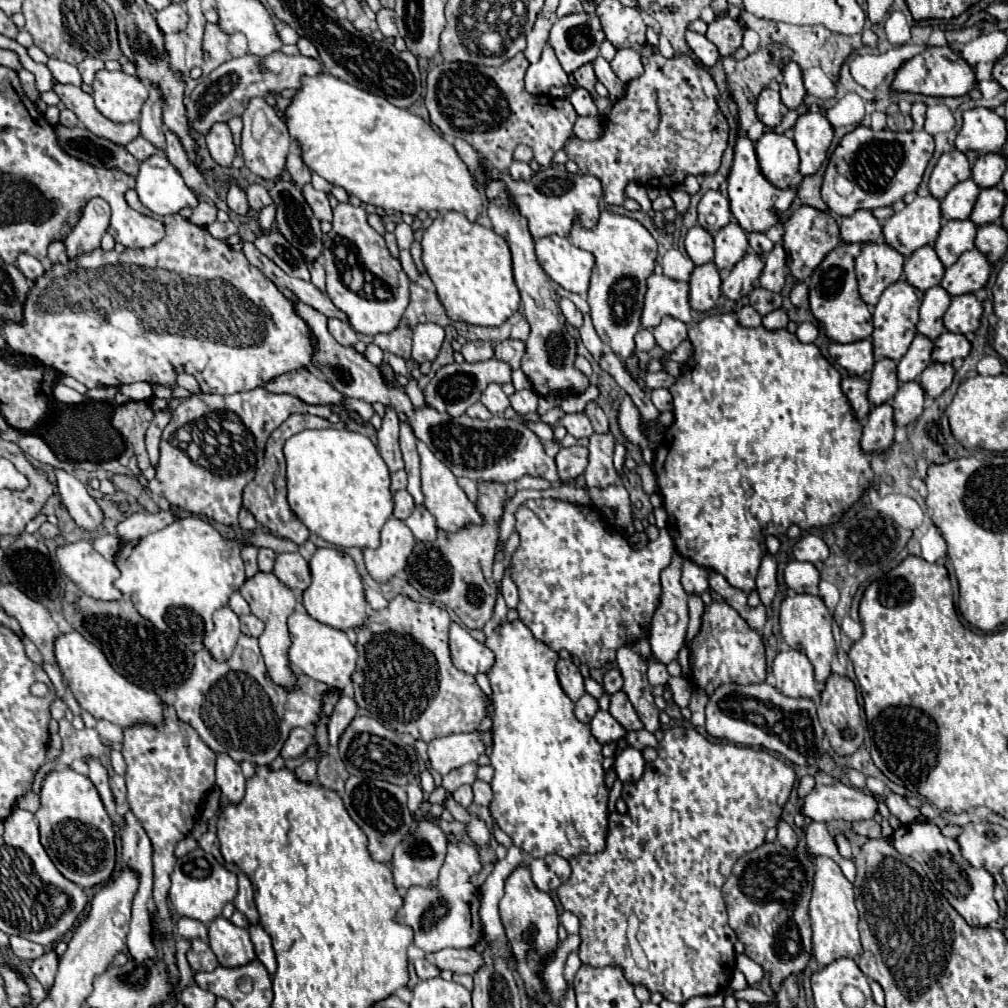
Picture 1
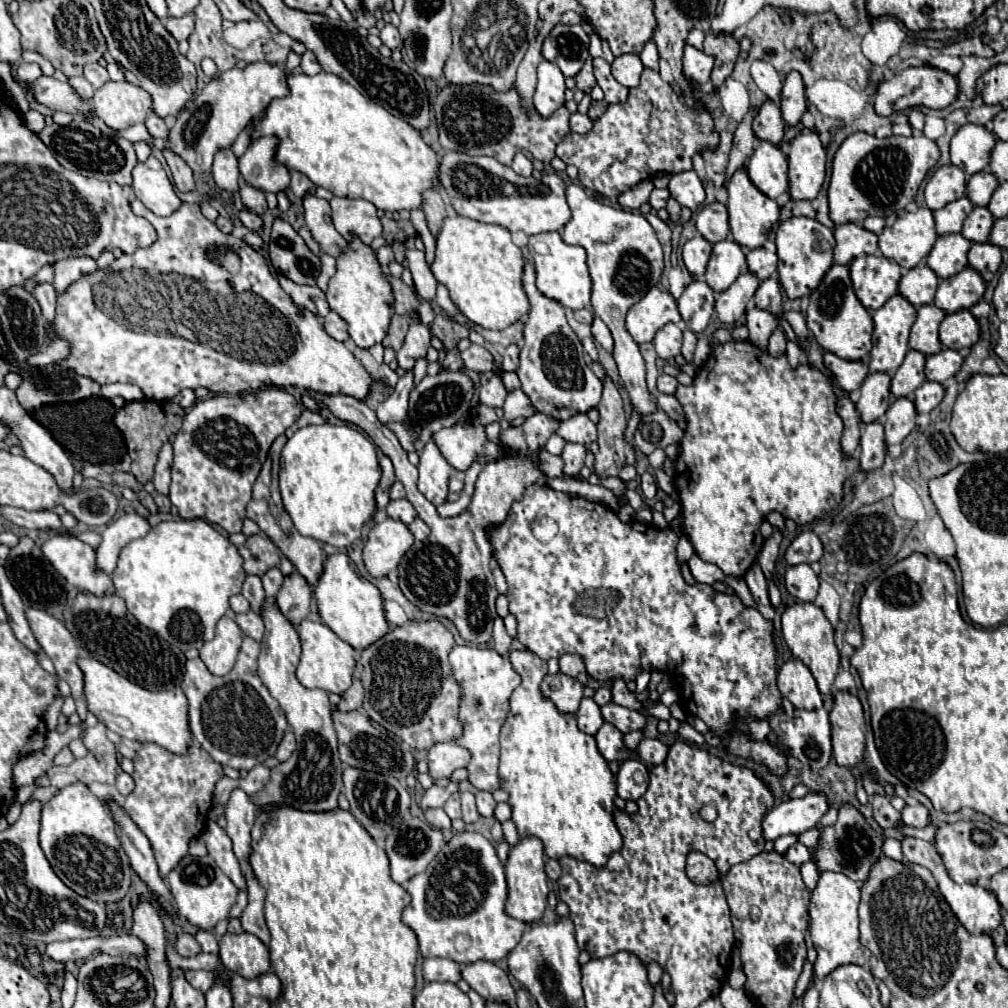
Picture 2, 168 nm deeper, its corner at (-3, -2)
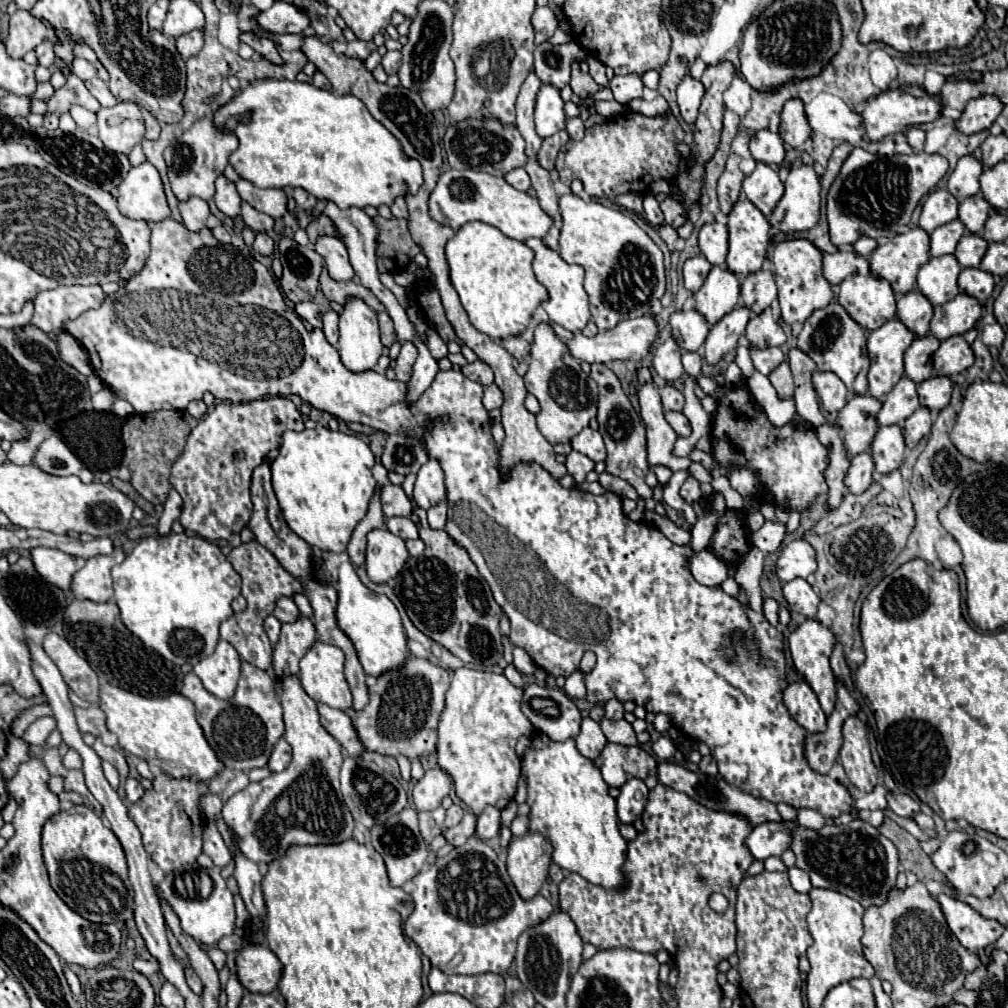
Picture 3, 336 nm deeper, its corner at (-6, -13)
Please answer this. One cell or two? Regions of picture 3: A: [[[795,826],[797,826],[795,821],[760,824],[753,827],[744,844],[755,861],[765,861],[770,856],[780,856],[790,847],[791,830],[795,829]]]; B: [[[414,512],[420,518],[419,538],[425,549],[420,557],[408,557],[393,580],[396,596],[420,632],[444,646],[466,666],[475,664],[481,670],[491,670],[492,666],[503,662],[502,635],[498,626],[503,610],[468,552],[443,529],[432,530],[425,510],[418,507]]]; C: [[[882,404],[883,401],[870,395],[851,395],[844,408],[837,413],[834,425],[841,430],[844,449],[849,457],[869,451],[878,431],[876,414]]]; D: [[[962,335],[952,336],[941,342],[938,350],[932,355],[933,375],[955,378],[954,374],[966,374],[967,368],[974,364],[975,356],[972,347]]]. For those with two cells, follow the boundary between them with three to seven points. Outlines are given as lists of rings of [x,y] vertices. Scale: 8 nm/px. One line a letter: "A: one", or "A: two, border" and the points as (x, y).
A: one
B: one
C: one
D: one

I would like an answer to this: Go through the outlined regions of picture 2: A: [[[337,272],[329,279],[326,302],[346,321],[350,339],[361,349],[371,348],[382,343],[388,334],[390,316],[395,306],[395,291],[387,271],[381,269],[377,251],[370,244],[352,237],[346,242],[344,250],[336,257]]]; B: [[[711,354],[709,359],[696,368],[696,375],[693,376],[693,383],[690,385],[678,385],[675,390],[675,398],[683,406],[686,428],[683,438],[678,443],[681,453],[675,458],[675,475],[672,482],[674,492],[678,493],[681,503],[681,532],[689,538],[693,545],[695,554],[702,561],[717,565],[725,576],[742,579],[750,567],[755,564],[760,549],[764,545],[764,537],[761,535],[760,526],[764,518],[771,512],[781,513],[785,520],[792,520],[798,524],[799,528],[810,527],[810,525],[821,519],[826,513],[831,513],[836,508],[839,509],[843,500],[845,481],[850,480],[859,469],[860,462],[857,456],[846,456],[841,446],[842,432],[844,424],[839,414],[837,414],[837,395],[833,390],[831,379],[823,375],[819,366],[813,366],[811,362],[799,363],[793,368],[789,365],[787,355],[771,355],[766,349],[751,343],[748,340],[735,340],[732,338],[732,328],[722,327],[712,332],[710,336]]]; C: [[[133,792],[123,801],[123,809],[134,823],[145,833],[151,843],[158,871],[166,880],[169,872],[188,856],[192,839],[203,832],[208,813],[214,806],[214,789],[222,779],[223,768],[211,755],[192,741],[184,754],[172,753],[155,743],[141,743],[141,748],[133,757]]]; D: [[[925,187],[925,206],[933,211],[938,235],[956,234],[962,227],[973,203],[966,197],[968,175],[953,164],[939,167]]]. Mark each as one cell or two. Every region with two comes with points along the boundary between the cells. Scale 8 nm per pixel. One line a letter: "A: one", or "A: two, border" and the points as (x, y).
A: one
B: one
C: one
D: two, border (965, 196), (955, 198), (933, 211)

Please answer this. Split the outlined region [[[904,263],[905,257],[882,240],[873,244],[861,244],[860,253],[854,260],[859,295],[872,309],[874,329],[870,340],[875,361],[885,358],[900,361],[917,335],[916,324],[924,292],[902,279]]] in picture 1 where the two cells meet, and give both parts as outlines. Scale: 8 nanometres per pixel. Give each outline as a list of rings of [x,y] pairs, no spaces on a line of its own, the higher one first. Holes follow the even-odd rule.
[[[882,240],[861,244],[854,264],[862,301],[870,307],[875,306],[882,292],[902,279],[904,263],[905,257]]]
[[[901,279],[882,292],[878,303],[871,307],[872,323],[874,329],[870,338],[873,345],[875,361],[879,359],[891,359],[900,361],[906,350],[910,348],[914,337],[917,335],[916,324],[919,319],[919,307],[923,303],[924,292],[915,289],[912,285]]]

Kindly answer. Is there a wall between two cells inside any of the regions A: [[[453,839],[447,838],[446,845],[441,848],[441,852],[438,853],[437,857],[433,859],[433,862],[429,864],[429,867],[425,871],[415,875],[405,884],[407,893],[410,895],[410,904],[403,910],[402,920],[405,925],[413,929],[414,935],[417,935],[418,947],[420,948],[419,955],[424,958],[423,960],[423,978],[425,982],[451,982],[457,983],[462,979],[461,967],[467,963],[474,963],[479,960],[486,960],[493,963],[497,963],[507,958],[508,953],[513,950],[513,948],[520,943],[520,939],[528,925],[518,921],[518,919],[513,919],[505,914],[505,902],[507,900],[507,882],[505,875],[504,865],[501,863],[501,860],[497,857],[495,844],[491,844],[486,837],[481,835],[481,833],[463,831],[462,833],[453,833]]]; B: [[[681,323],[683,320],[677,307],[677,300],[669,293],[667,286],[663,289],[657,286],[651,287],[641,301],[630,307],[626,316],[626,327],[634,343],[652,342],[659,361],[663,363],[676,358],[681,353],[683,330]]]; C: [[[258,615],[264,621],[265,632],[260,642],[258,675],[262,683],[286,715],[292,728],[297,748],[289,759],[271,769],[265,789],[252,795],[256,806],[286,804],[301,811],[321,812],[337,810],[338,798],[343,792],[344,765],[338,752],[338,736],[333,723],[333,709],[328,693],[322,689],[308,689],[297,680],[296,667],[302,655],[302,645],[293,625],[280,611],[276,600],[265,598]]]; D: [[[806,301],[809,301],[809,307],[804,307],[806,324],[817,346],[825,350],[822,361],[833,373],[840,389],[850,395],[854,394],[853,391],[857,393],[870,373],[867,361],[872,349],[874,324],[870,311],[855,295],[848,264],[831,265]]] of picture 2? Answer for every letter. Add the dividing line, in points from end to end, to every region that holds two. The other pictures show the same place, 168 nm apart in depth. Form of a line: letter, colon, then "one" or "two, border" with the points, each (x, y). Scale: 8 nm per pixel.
A: two, border (424, 958), (450, 958), (462, 965)
B: two, border (680, 325), (667, 322), (654, 335), (652, 342)
C: one
D: two, border (825, 351), (827, 349), (847, 360), (862, 359), (866, 361)

